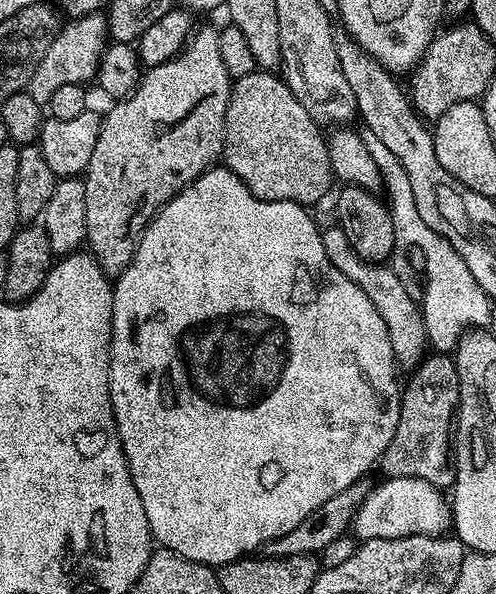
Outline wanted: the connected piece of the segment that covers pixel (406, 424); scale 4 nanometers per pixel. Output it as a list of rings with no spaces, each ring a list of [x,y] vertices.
[[[436,351],[425,356],[415,369],[412,377],[402,385],[400,394],[400,414],[398,415],[398,431],[394,431],[394,439],[390,439],[390,447],[380,456],[378,469],[384,472],[385,478],[409,477],[422,479],[437,487],[451,486],[454,469],[450,457],[442,457],[442,403],[432,403],[432,393],[438,389],[448,389],[454,379],[454,399],[460,399],[458,375],[455,360],[447,352]]]

